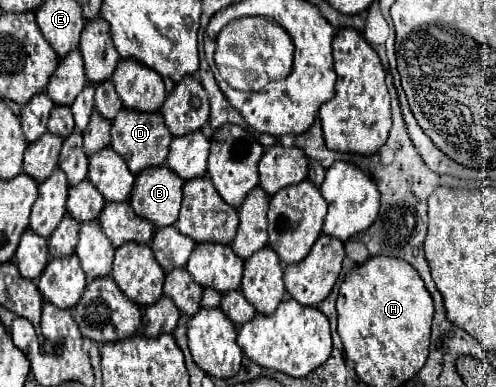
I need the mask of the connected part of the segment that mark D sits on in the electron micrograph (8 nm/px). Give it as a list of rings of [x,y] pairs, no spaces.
[[[123,108],[111,124],[111,148],[127,162],[133,174],[139,174],[151,166],[165,164],[171,140],[173,136],[169,136],[169,130],[165,128],[159,112],[133,112]]]

